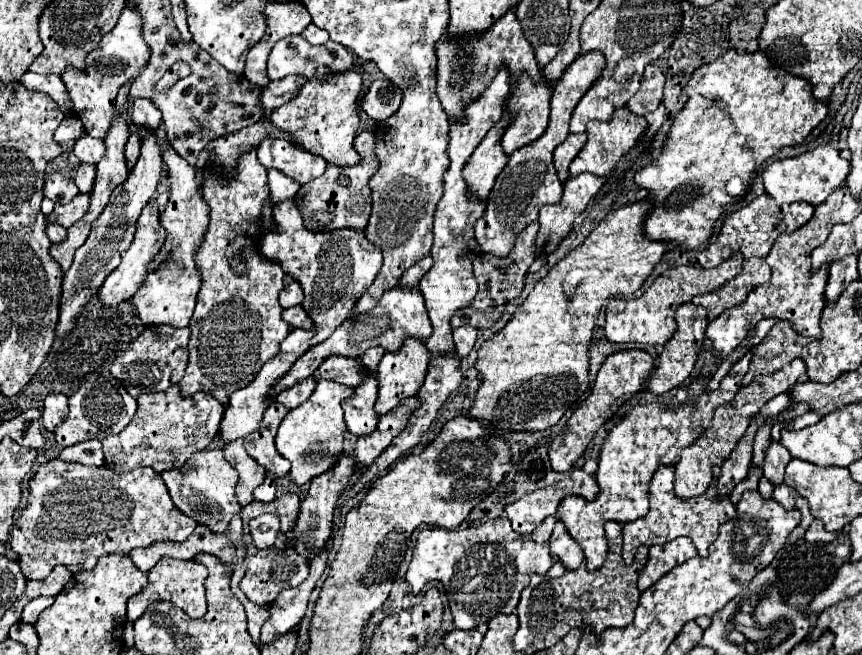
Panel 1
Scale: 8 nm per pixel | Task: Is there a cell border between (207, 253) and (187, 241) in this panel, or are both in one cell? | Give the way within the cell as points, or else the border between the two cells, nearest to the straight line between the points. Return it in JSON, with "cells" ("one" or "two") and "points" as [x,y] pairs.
{"cells":"two","points":[[198,292],[200,291],[201,278],[193,255],[197,247],[200,247],[201,237],[204,237],[207,230],[209,208]]}

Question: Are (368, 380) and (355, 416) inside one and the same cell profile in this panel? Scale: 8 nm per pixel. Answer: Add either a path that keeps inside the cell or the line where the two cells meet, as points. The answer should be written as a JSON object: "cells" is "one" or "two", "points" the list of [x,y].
{"cells":"one","points":[[363,417]]}

